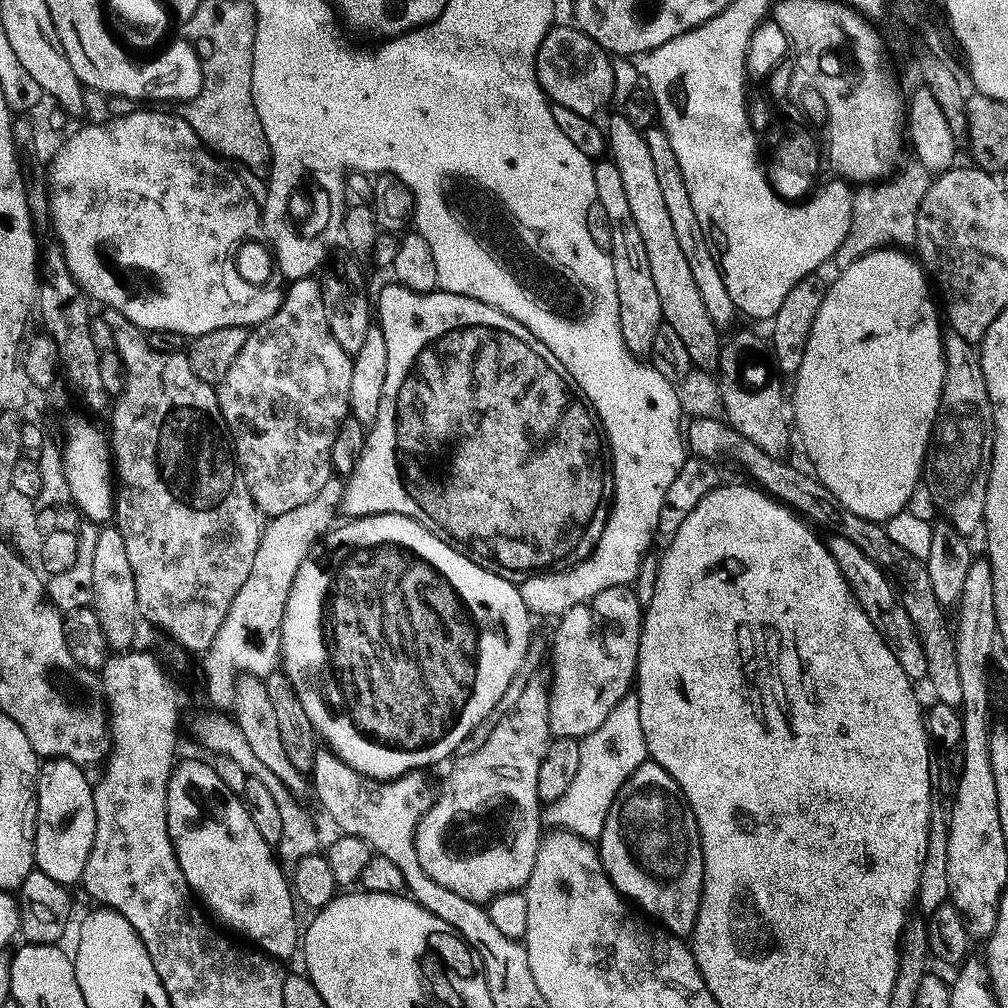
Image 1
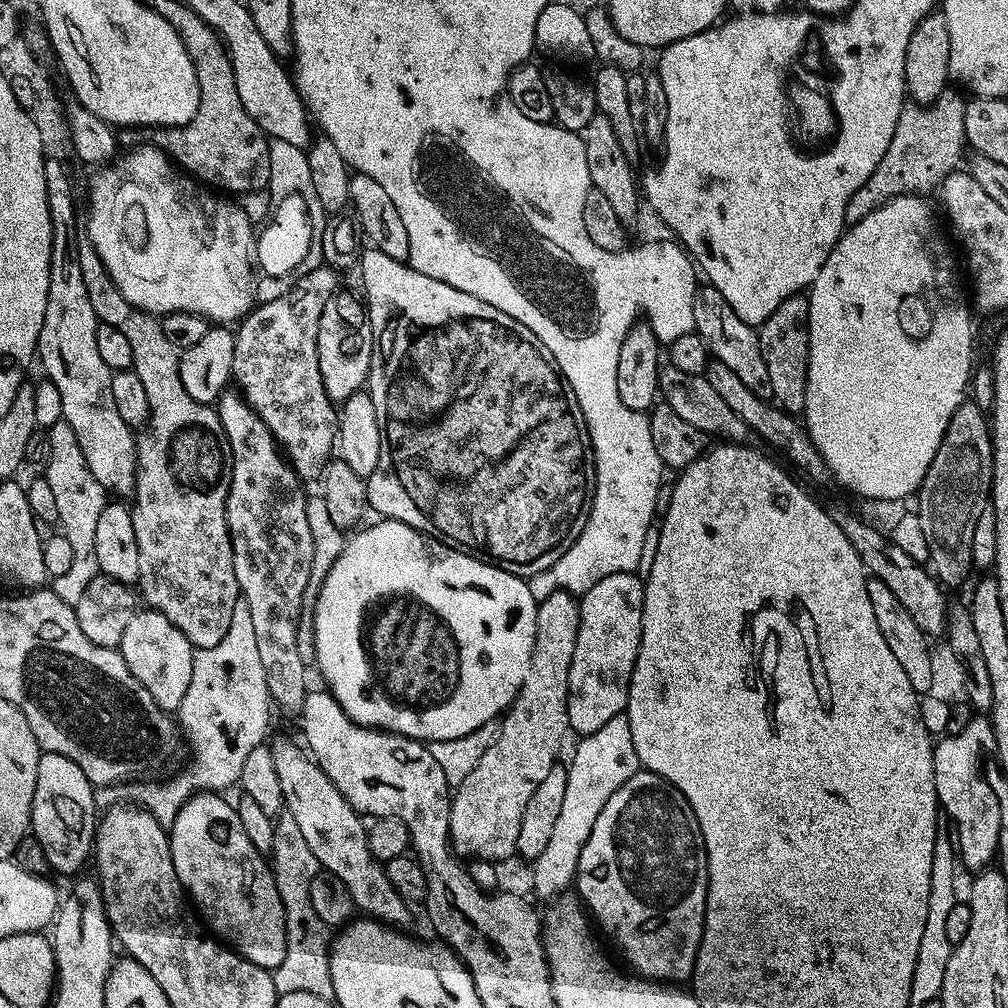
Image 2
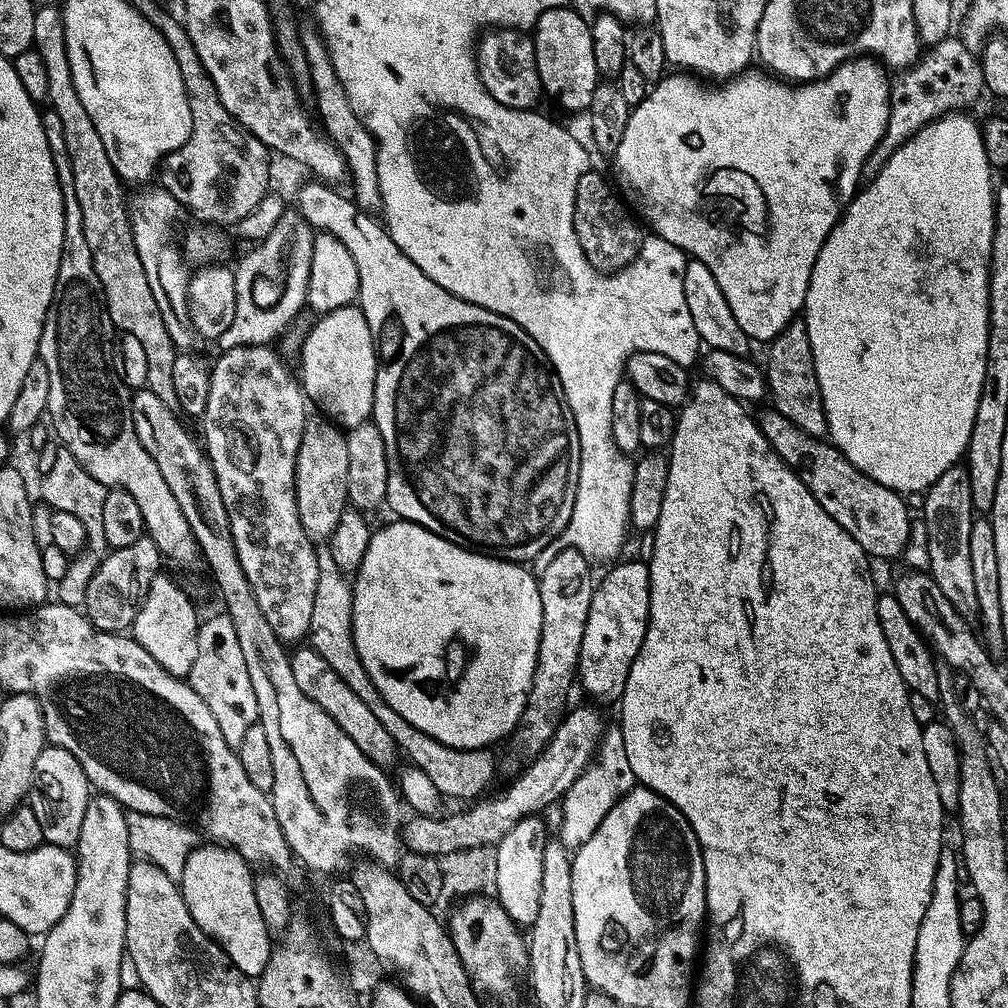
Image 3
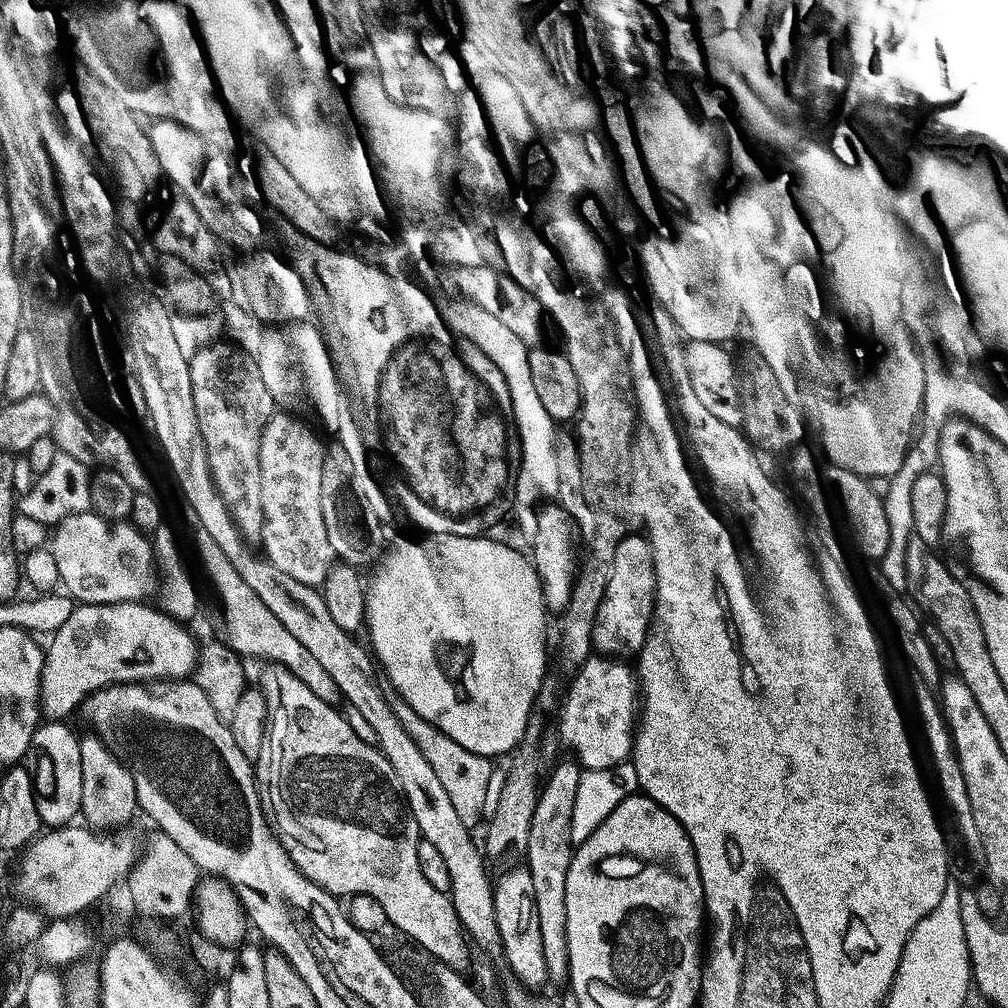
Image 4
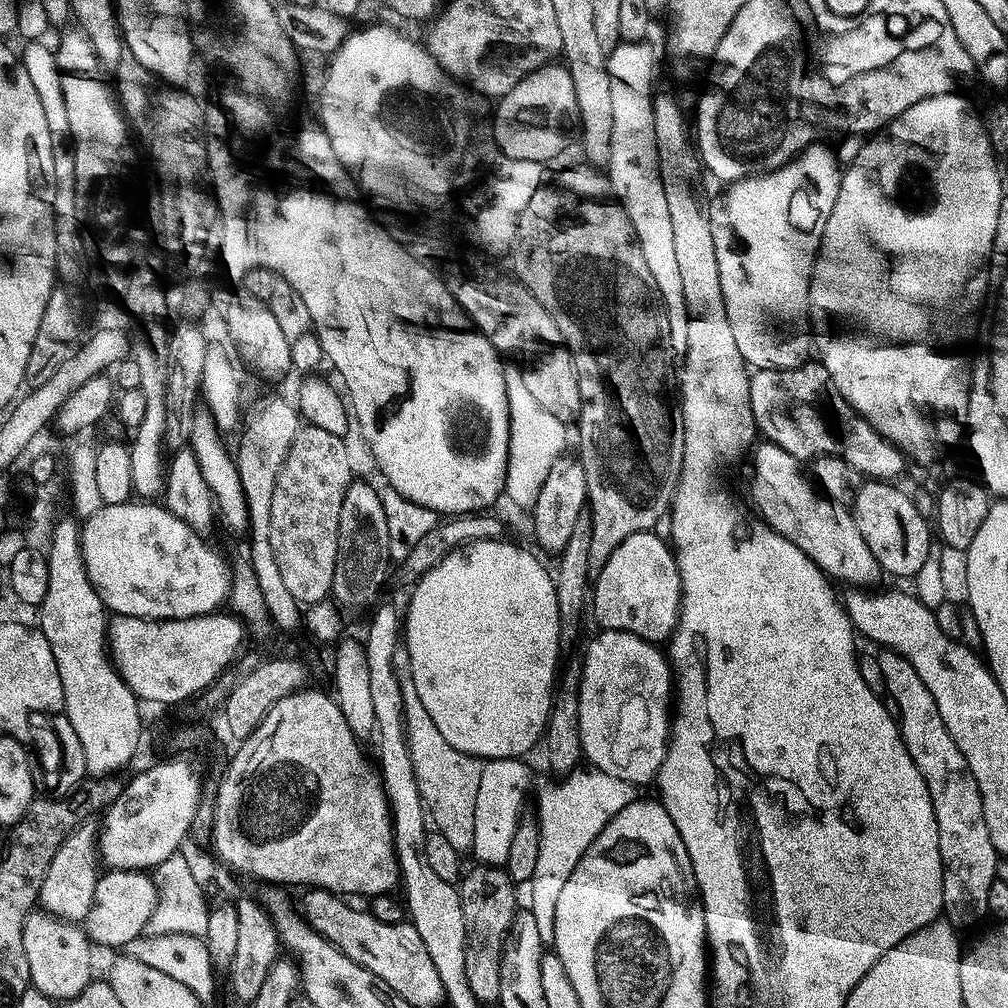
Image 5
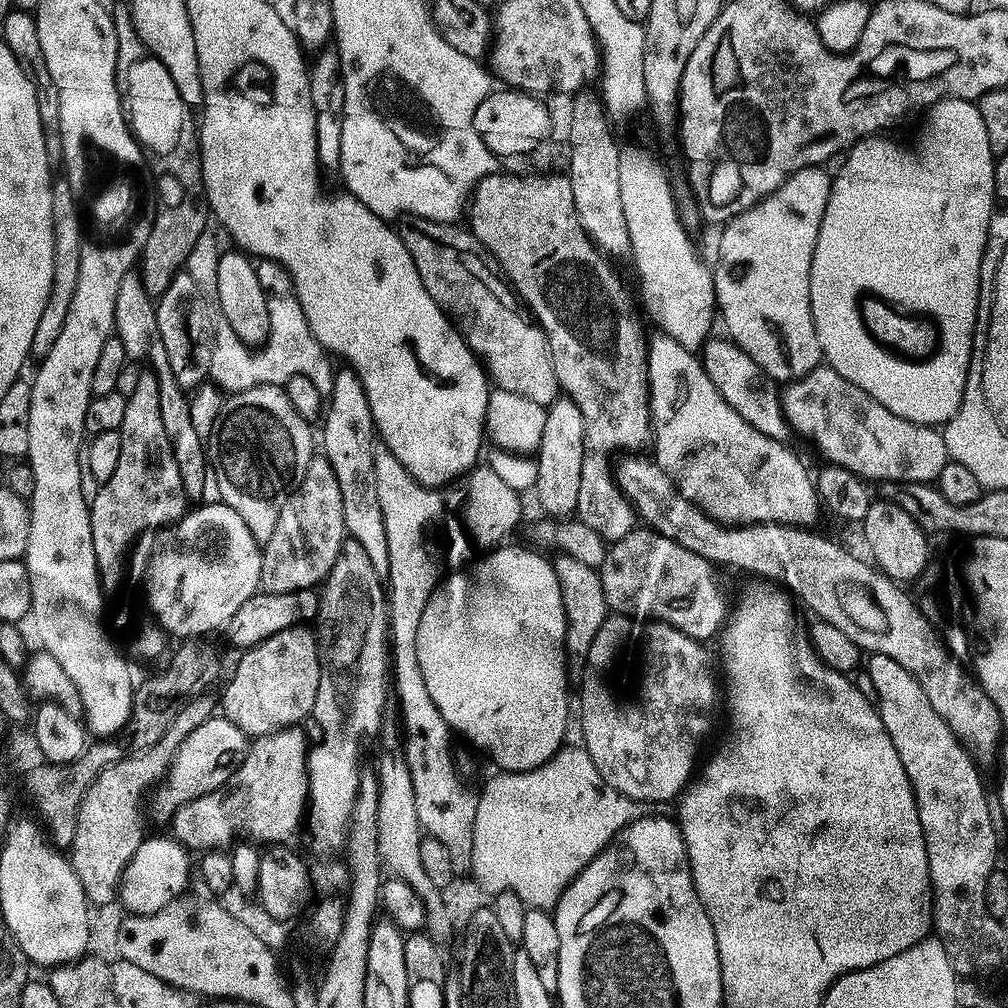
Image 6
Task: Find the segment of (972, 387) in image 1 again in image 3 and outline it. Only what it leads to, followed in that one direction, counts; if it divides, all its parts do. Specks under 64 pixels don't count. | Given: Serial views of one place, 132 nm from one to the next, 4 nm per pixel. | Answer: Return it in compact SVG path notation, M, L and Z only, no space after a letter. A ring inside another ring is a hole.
M957 466L950 469L934 486L929 488L924 500L922 520L929 534L930 575L938 590L946 594L950 606L966 621L972 622L979 617L978 593L974 583L974 565L970 558L970 533L978 513L972 501L970 474L967 467Z

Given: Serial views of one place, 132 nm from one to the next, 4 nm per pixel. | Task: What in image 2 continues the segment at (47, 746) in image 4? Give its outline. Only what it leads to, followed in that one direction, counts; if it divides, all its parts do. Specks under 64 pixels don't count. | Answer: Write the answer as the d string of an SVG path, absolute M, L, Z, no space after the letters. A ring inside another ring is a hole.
M43 753L38 766L38 786L32 807L32 832L50 864L51 871L70 876L88 860L94 850L98 811L94 802L95 787L70 758Z

